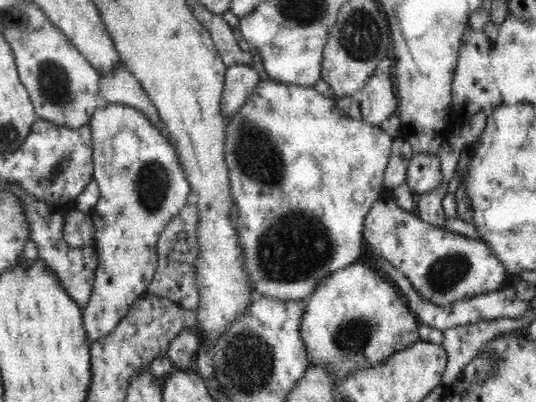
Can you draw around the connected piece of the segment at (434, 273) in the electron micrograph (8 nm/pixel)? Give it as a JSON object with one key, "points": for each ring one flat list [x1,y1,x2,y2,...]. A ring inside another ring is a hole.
{"points":[[385,189,366,214,363,235,373,255,384,257,390,265,394,260,418,294,438,306,497,291,508,276,484,241,424,222,415,211,400,209,392,193]]}

